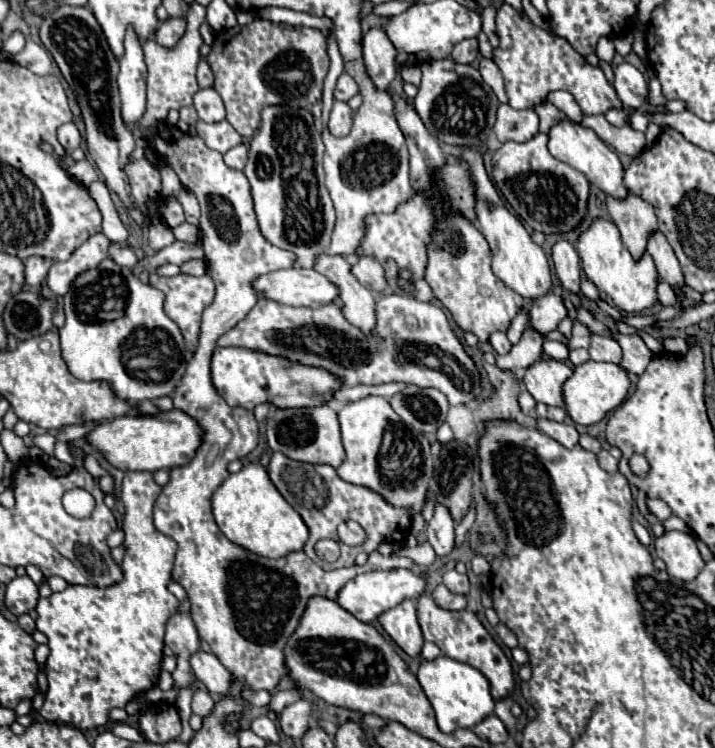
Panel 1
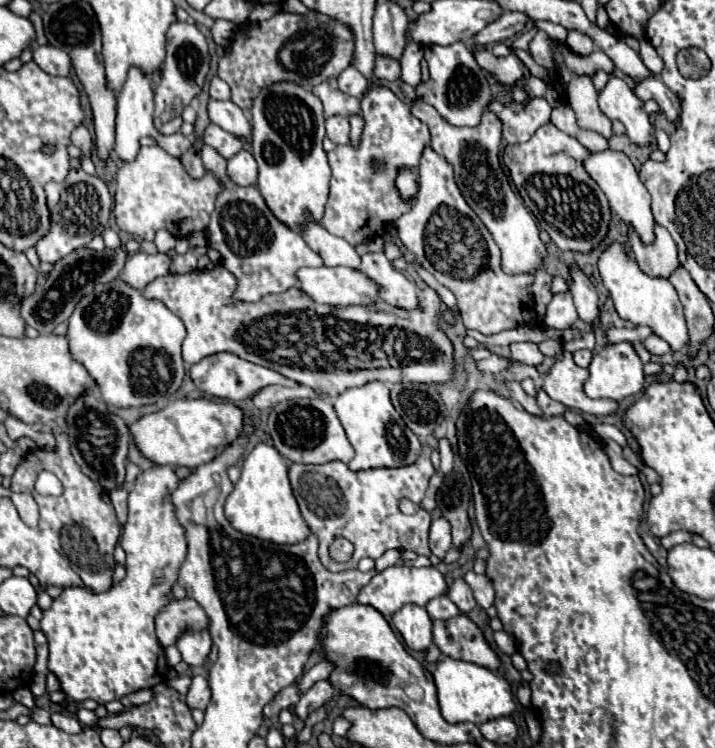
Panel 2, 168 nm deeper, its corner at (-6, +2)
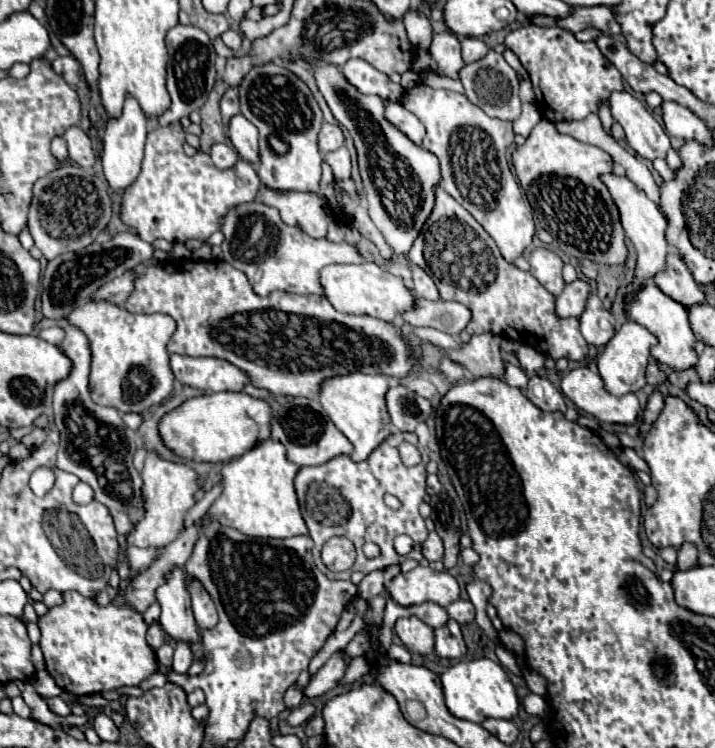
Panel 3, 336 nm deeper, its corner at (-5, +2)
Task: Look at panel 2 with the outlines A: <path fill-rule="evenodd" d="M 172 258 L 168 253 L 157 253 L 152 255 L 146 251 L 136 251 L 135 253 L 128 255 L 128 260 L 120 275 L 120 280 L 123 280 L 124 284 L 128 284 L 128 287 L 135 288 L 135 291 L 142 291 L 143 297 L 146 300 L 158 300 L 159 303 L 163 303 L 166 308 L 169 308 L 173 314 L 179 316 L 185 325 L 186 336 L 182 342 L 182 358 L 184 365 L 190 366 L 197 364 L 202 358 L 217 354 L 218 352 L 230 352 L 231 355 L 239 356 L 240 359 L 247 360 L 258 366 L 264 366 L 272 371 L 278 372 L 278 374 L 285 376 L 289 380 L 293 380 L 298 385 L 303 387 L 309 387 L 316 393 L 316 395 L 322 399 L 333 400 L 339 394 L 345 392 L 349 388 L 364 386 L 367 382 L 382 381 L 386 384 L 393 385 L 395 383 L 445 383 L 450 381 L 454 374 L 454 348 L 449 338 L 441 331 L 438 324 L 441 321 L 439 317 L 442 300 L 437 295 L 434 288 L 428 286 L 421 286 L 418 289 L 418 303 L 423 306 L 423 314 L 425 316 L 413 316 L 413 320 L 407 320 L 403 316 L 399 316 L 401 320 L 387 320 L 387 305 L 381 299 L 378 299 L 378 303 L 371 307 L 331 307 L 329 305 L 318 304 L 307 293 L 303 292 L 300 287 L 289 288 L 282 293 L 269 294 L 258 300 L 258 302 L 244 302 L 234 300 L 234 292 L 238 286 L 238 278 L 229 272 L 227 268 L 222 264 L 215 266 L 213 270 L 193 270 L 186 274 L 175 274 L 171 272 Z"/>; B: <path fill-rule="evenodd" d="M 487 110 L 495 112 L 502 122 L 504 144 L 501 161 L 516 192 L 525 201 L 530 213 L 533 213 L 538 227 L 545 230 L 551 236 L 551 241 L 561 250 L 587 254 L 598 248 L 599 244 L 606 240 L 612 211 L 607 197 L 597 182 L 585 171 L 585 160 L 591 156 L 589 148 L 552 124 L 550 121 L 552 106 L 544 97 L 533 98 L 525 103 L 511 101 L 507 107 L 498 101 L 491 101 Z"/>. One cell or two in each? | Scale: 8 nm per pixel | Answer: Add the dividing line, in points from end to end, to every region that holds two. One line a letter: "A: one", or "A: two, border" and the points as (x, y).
A: two, border (170, 272), (156, 277), (141, 290)
B: two, border (550, 121), (541, 125), (525, 141), (504, 144)

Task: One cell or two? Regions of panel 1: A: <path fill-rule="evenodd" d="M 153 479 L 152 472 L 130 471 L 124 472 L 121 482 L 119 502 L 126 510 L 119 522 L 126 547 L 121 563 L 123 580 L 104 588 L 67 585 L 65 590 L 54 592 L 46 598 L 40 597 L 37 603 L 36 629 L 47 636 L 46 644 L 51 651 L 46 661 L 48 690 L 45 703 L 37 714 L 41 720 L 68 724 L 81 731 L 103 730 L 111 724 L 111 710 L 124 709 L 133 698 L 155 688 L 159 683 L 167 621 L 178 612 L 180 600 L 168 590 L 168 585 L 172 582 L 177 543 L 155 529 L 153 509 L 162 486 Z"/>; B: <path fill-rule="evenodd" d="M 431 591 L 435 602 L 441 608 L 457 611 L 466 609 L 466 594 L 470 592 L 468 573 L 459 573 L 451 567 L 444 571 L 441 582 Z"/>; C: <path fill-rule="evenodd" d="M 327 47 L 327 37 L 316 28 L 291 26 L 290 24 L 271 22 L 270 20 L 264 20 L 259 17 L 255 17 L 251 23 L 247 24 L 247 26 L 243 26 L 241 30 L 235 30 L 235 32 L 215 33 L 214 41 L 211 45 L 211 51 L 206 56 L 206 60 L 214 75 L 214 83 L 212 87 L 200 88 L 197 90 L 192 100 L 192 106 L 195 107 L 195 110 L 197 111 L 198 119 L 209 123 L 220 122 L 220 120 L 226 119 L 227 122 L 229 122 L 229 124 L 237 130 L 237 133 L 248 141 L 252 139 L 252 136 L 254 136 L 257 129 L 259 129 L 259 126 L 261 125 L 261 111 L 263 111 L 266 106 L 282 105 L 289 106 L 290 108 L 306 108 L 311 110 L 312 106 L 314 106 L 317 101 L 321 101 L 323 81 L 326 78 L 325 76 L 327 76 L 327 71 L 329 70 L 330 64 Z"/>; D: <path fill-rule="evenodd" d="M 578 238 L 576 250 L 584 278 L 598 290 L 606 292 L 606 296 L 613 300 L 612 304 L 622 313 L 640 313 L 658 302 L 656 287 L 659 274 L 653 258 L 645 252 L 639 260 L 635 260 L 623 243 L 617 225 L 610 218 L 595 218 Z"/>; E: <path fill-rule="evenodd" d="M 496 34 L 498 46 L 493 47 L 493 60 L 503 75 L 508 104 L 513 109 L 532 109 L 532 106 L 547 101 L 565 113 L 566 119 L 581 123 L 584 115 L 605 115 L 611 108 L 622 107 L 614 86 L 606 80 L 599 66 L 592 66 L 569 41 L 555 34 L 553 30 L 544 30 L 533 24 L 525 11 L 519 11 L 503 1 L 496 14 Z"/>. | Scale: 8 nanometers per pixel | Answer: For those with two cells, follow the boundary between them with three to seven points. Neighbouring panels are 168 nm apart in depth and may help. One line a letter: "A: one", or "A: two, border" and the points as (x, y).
A: one
B: two, border (441, 582), (452, 591), (465, 595)
C: two, border (212, 86), (222, 99), (226, 118)
D: one
E: two, border (547, 100), (546, 97), (555, 89), (565, 89), (572, 95), (584, 114)

